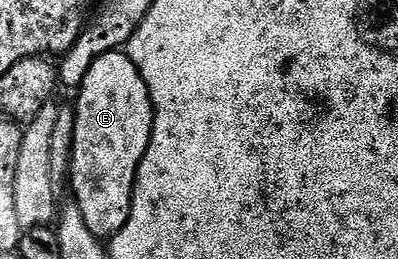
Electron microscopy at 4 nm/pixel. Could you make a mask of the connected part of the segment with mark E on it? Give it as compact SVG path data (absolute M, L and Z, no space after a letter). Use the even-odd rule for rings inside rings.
M125 52L105 54L104 56L97 58L88 68L88 76L84 76L81 86L79 86L76 91L76 97L78 97L78 107L76 107L74 113L72 113L72 119L75 122L75 140L73 157L70 159L68 186L69 189L74 189L72 198L73 201L77 202L80 212L84 216L84 224L88 224L88 229L98 238L109 240L122 231L124 224L128 224L128 216L130 215L130 209L132 208L136 172L138 171L140 160L148 148L150 137L152 136L152 128L154 127L154 105L150 103L150 93L144 84L144 80L140 76L140 72L136 68L136 64L132 64L130 55Z

